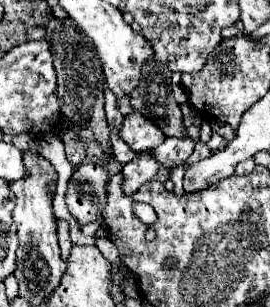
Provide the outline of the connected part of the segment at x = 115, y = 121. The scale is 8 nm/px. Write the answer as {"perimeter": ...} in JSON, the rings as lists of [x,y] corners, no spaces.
{"perimeter":[[[105,89],[105,113],[107,113],[107,123],[119,133],[121,131],[123,115],[115,107],[115,95],[113,95],[111,89]]]}

